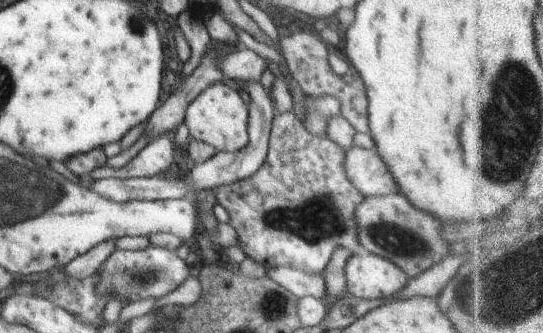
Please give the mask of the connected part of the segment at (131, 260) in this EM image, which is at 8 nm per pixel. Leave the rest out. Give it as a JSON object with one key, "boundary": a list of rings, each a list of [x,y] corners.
{"boundary":[[[147,247],[143,251],[123,251],[116,249],[101,265],[95,292],[99,296],[112,296],[122,302],[138,302],[142,299],[160,299],[171,293],[190,277],[186,261],[181,260],[175,252],[159,247]]]}

